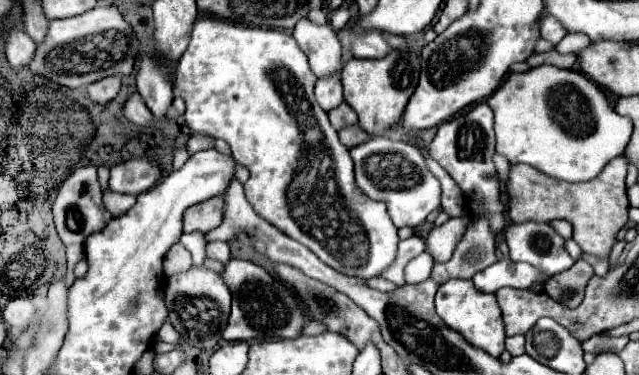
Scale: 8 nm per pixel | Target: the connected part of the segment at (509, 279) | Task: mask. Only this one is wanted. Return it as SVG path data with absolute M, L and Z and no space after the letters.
M504 259L476 273L472 281L478 291L496 293L500 287L528 289L534 283L548 281L548 275L544 275L540 269L536 269L530 263L512 263L510 259Z

